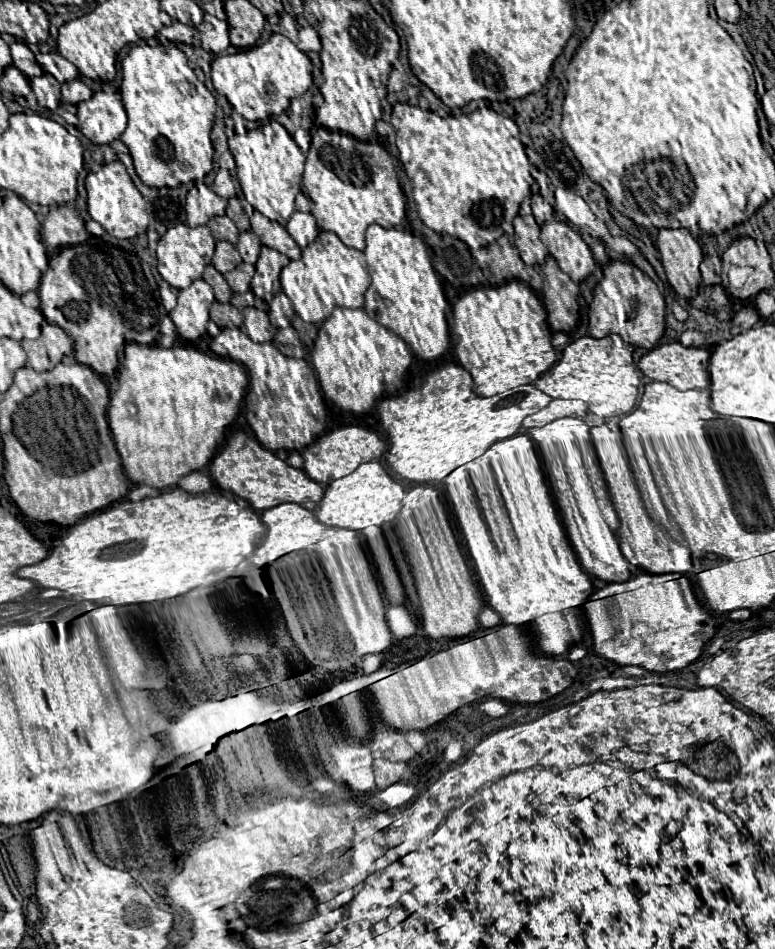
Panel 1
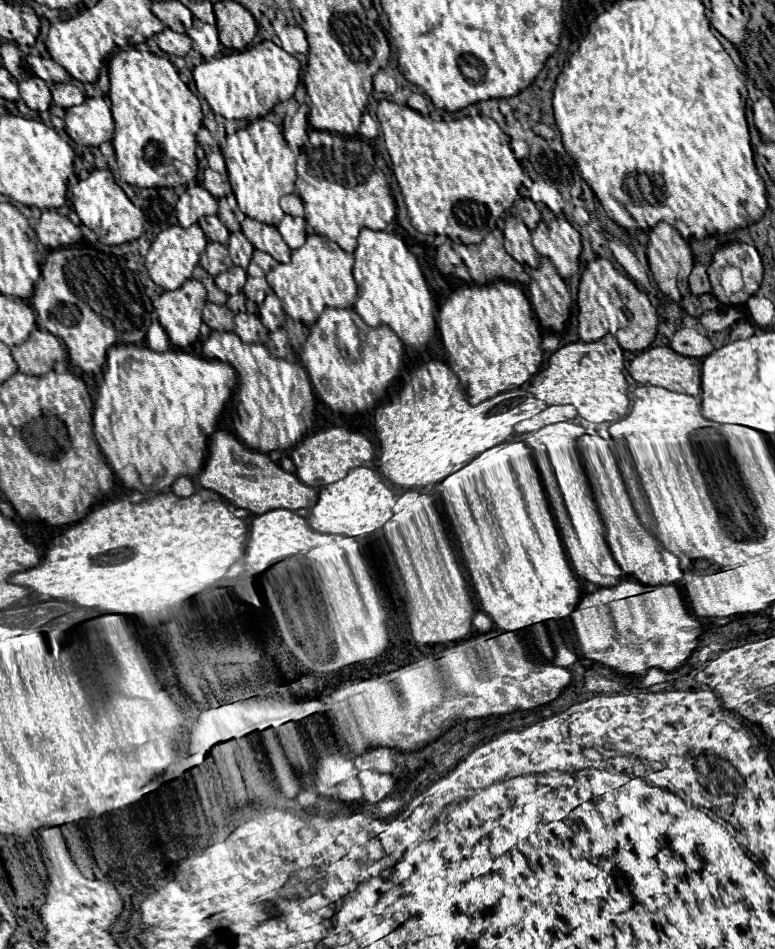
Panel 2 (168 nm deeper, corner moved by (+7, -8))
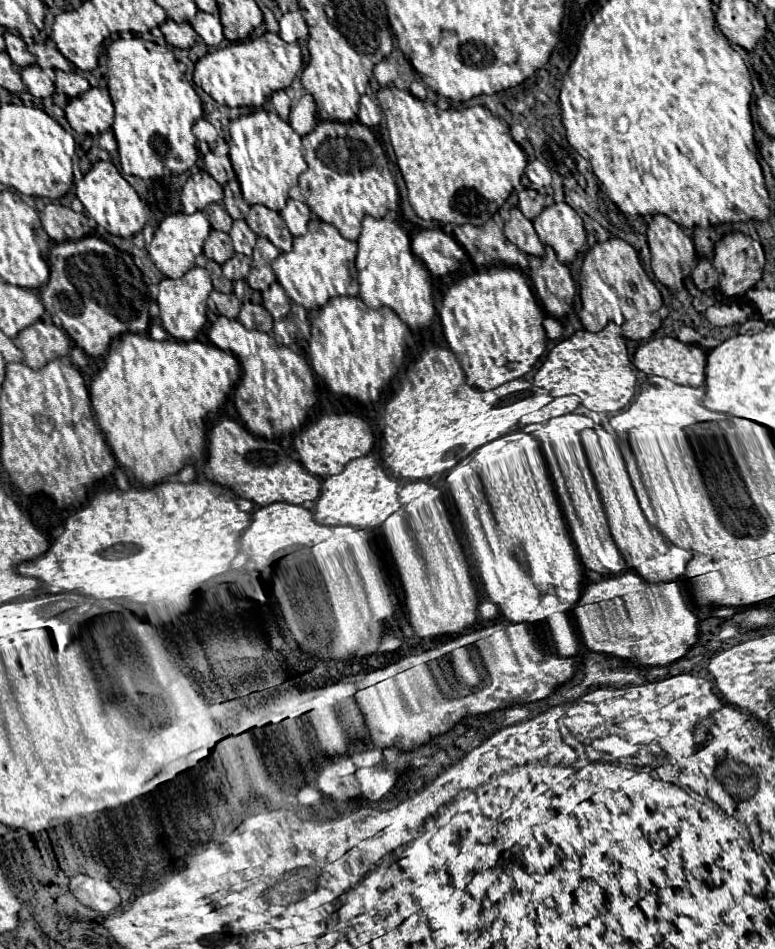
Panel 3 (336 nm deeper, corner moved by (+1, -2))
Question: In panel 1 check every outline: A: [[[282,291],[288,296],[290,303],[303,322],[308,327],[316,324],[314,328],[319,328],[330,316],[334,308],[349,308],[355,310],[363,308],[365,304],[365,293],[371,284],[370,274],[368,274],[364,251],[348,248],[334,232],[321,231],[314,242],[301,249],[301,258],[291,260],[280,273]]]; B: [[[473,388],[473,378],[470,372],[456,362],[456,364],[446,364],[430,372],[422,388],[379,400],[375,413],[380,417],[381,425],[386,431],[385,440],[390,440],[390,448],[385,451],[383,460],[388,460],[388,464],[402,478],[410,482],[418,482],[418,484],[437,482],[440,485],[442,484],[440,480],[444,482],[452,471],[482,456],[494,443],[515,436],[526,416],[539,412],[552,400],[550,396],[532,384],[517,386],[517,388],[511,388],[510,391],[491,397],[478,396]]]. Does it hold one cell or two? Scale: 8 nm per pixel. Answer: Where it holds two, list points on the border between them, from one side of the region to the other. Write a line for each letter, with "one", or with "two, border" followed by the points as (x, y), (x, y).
A: one
B: one

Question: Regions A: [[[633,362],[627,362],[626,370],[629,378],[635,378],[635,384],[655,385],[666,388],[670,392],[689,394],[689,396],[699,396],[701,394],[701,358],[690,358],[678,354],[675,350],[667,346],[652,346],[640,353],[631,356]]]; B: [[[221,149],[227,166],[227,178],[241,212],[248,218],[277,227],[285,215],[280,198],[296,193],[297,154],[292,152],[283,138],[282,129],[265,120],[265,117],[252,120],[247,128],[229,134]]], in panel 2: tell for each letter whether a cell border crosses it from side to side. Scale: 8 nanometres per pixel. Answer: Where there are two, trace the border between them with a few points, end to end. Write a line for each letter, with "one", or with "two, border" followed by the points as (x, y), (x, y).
A: one
B: one

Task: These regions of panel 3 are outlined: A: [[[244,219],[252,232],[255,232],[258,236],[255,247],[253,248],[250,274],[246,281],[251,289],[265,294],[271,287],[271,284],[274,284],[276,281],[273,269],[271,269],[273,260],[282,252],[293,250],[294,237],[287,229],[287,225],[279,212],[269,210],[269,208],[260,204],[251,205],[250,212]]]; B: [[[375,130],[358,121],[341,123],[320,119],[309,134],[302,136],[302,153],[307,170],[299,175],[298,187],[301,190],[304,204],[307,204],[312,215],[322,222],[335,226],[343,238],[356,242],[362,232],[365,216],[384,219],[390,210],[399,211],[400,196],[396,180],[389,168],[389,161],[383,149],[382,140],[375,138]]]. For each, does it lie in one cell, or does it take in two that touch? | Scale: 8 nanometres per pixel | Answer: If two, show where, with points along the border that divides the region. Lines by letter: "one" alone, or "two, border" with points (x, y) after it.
A: two, border (258, 237), (266, 237), (281, 252)
B: one

